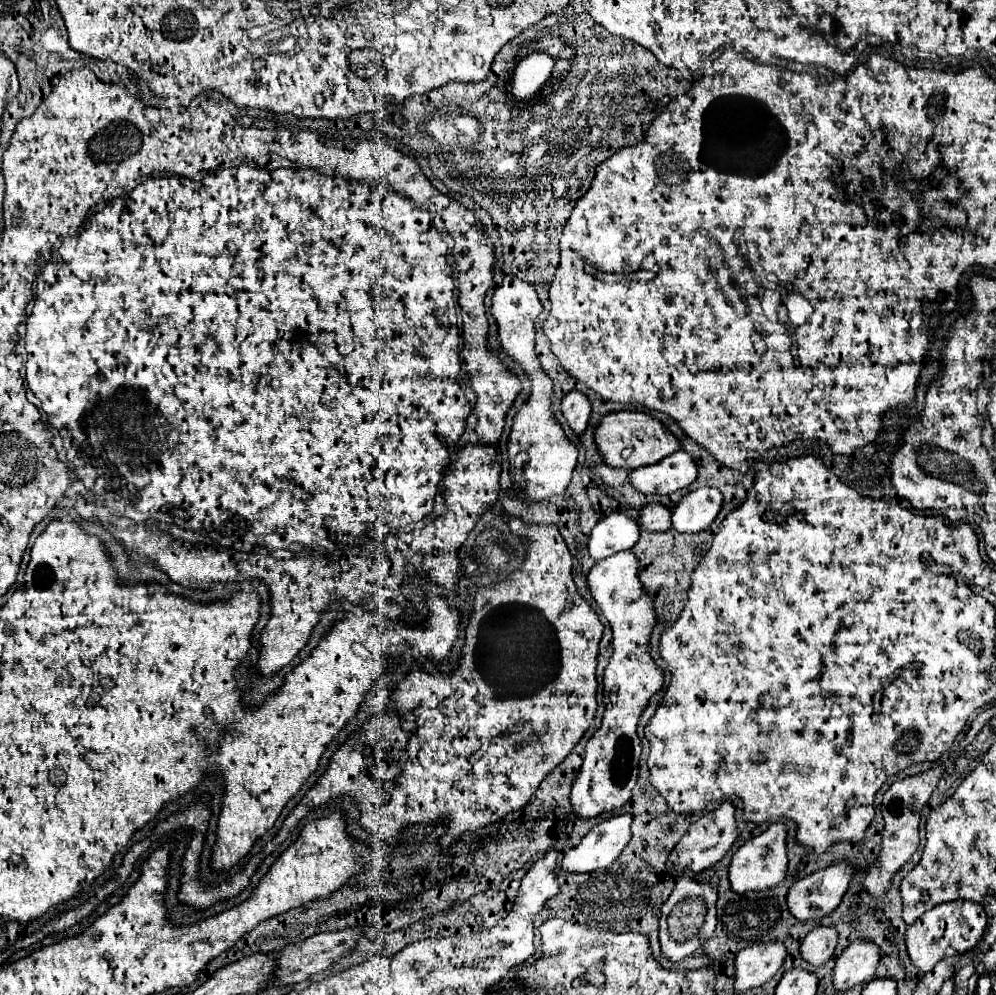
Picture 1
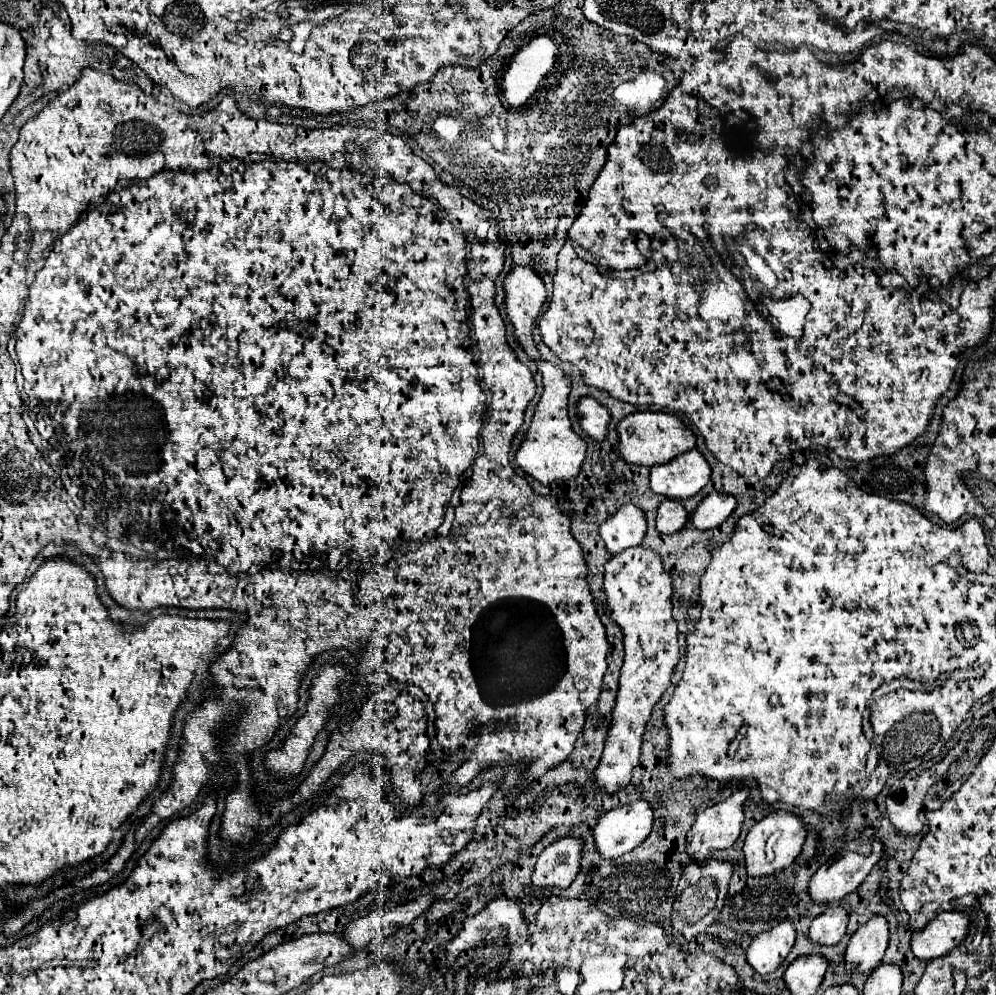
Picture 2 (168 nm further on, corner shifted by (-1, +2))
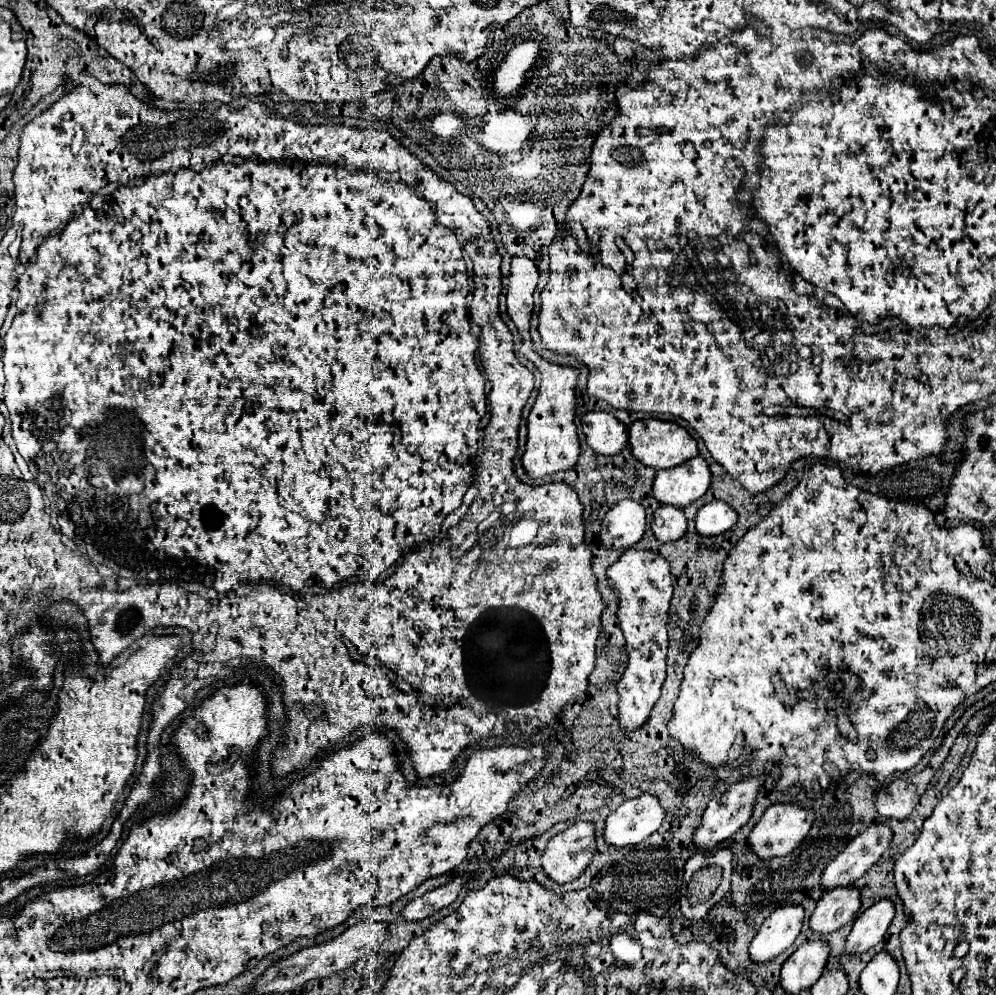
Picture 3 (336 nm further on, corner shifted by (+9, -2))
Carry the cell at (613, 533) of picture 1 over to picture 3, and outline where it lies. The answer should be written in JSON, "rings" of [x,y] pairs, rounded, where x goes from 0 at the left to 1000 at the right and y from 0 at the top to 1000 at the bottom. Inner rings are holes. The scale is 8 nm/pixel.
{"rings":[[[622,503],[610,513],[602,533],[602,547],[606,551],[633,551],[649,533],[649,515],[637,503]]]}

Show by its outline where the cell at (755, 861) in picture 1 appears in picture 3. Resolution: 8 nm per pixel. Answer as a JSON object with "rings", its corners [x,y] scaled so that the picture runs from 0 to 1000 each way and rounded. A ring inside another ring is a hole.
{"rings":[[[775,808],[761,828],[755,830],[749,848],[761,862],[791,860],[811,838],[817,824],[815,814],[795,808]]]}

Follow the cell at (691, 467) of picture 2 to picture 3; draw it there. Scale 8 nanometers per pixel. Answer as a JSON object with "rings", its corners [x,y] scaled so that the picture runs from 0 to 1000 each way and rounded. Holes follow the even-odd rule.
{"rings":[[[697,458],[687,466],[659,474],[655,494],[663,507],[687,511],[701,503],[713,488],[713,472],[705,458]]]}

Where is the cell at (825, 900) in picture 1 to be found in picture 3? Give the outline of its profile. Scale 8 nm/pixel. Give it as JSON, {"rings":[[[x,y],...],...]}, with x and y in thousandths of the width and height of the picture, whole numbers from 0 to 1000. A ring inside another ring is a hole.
{"rings":[[[873,830],[861,838],[861,846],[851,848],[825,876],[827,894],[841,890],[855,890],[865,882],[876,868],[892,854],[896,844],[896,834],[890,830]]]}

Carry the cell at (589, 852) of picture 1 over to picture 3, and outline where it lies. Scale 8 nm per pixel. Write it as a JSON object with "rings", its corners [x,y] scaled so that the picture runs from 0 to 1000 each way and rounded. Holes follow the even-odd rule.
{"rings":[[[653,798],[629,804],[610,818],[606,826],[606,846],[614,852],[641,848],[663,832],[667,820],[667,812]]]}

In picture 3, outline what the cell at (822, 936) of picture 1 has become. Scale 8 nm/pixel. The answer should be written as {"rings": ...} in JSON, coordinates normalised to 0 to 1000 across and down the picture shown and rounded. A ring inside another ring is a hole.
{"rings":[[[853,892],[829,894],[813,921],[813,935],[819,939],[835,939],[851,929],[863,913],[863,896]]]}

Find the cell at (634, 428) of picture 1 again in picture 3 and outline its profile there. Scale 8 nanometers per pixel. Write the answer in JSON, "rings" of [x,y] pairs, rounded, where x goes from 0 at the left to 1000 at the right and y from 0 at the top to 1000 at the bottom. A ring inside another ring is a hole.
{"rings":[[[647,420],[639,422],[631,428],[631,448],[635,452],[635,458],[641,460],[647,468],[653,468],[657,472],[669,472],[677,470],[701,456],[699,442],[679,424],[669,424],[661,420]]]}

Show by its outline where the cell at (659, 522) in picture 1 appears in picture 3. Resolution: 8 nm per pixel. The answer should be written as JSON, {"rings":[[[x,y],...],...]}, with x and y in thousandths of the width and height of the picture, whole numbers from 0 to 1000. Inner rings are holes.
{"rings":[[[663,509],[655,519],[655,535],[663,545],[677,545],[689,535],[689,519],[683,511]]]}

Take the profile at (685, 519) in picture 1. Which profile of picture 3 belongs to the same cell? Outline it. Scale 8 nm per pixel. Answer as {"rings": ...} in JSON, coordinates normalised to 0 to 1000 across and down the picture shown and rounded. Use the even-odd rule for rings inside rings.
{"rings":[[[715,503],[701,513],[697,527],[703,539],[719,539],[739,527],[739,515],[727,503]]]}

